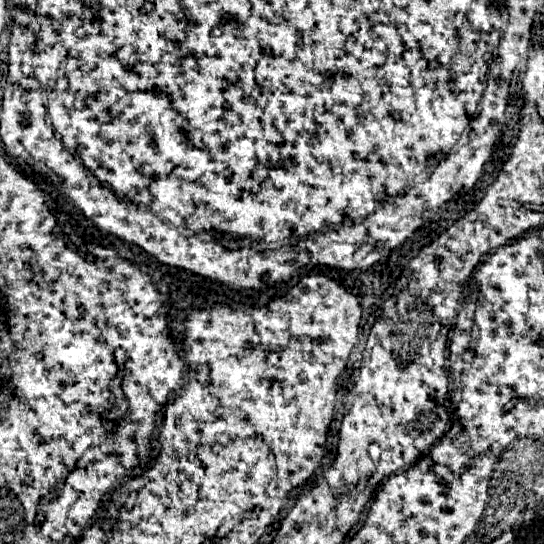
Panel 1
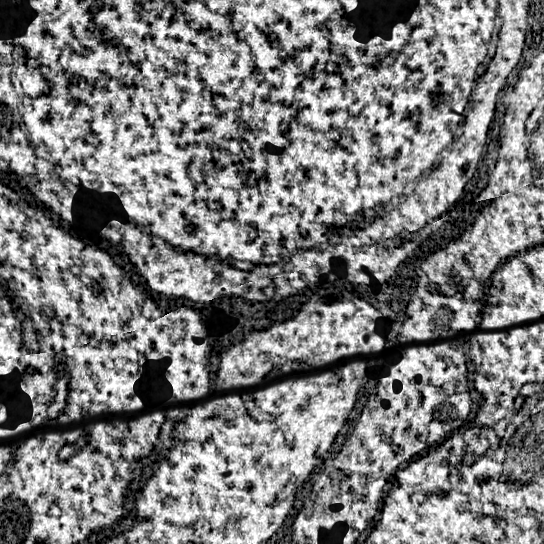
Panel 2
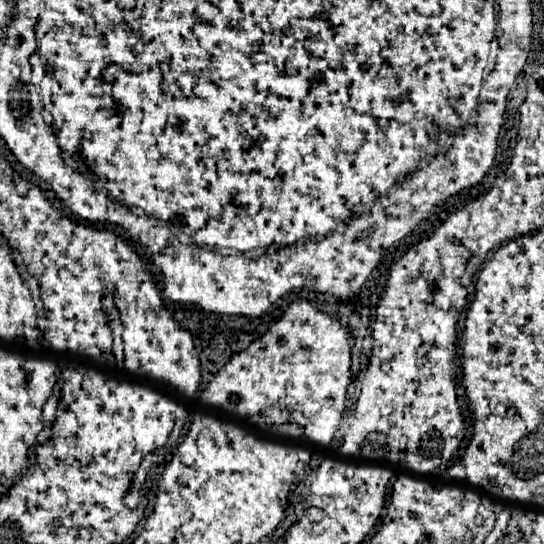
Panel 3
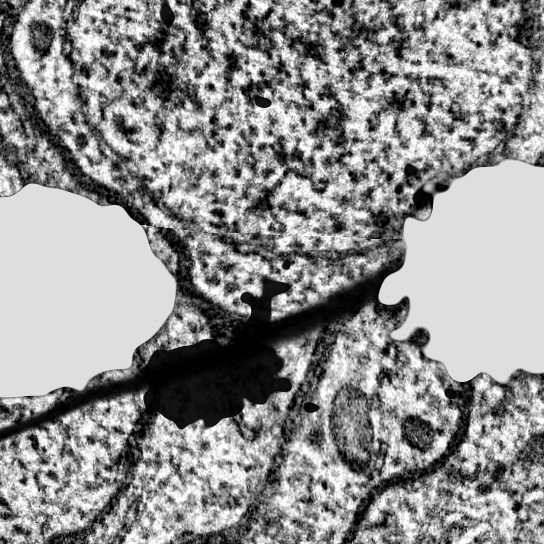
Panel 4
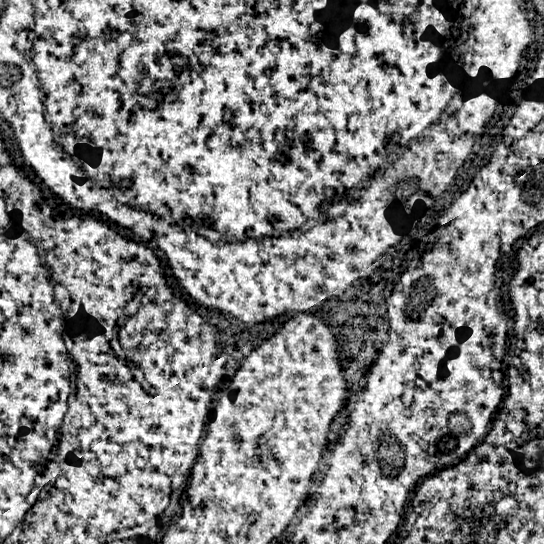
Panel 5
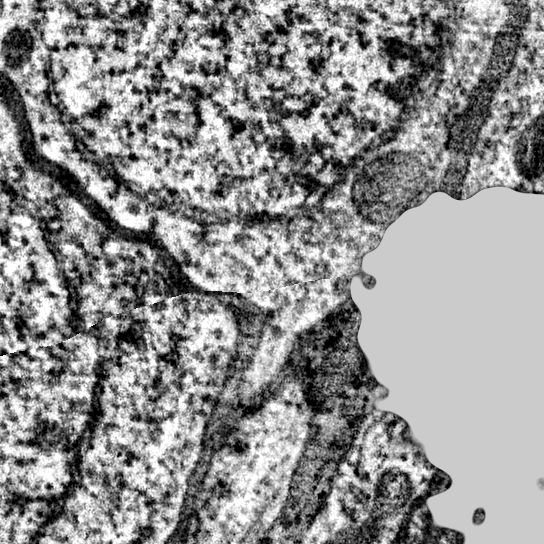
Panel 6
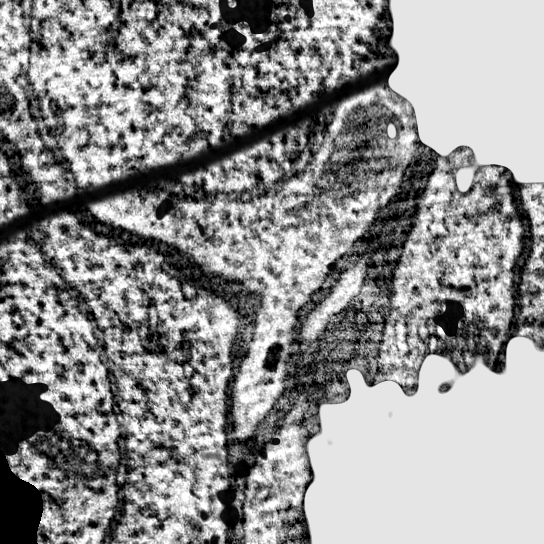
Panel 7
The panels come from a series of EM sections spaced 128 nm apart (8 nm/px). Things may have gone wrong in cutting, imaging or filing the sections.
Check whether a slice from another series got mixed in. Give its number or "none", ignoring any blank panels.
none

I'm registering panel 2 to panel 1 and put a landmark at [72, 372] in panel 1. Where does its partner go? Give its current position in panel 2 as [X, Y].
[93, 388]

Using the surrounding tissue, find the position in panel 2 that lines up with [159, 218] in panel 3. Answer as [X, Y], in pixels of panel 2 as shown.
[151, 225]

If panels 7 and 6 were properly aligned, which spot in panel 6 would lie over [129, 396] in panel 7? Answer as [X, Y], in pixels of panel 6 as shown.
[117, 382]

